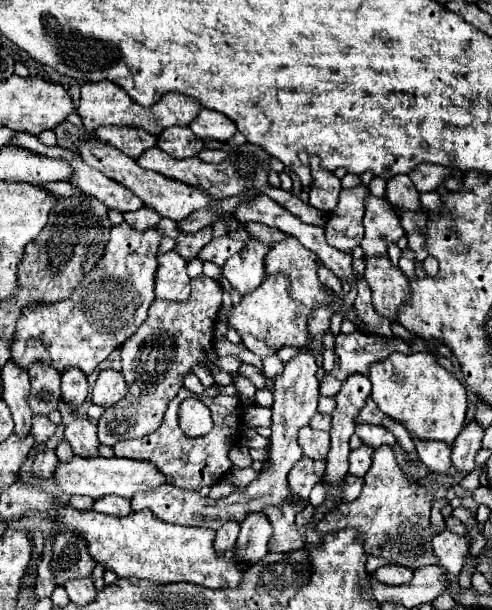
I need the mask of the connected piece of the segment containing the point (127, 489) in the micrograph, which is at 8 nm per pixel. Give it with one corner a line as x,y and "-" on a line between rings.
74,456
72,462
60,462
54,478
62,486
64,492
68,494
84,494
92,496
94,500
106,496
106,494
116,494
122,498
132,500
136,492
152,490
162,484
168,484
168,478
156,468
156,464
146,462
146,460
132,460
132,458
100,458
100,460
84,460
80,456

